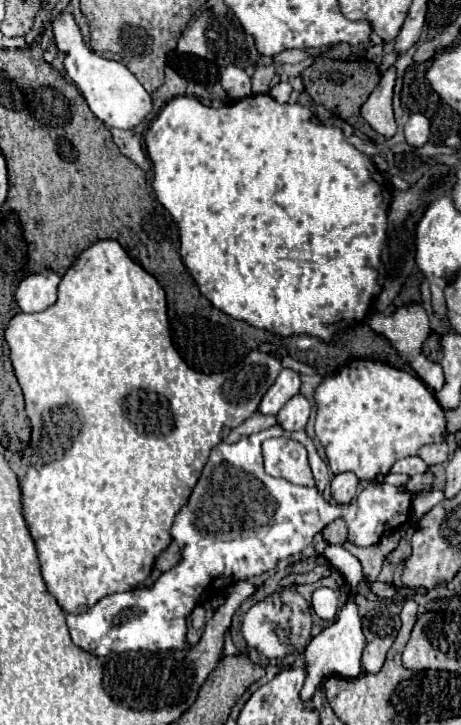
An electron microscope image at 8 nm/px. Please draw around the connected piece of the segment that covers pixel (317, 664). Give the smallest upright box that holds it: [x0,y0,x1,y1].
[300,596,366,702]

